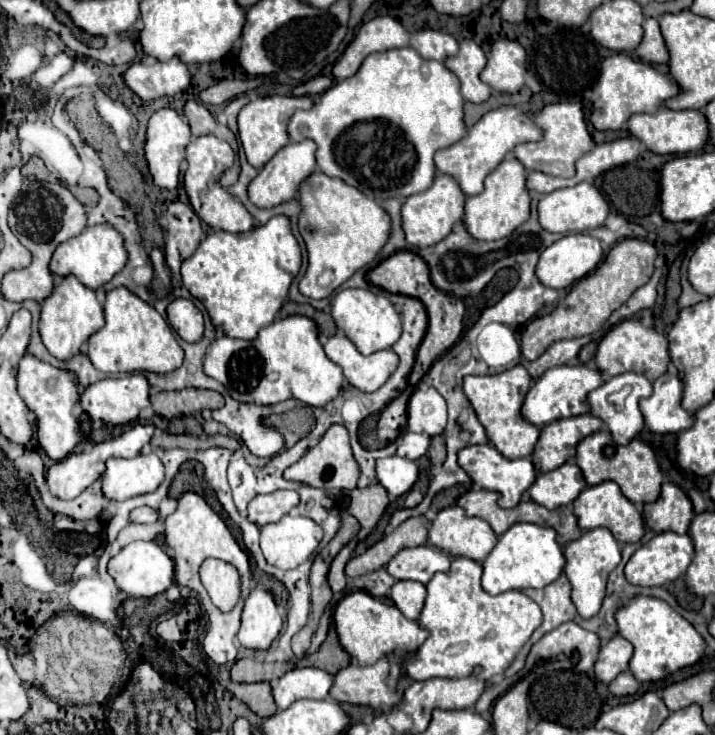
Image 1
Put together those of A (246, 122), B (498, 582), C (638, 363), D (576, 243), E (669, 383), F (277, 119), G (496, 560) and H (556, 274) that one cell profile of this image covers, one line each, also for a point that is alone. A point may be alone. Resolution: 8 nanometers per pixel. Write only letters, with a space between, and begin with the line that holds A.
A F
B G
C
D H
E

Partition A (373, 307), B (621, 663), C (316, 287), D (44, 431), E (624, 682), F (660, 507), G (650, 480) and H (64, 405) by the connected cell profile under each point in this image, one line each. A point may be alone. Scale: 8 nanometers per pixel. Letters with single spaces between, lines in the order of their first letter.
A
B
C
D H
E
F
G

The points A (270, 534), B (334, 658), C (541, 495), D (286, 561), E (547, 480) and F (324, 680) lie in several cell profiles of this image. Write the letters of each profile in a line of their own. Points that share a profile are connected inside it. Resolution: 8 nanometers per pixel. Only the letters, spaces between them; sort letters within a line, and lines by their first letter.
A D
B
C E
F

